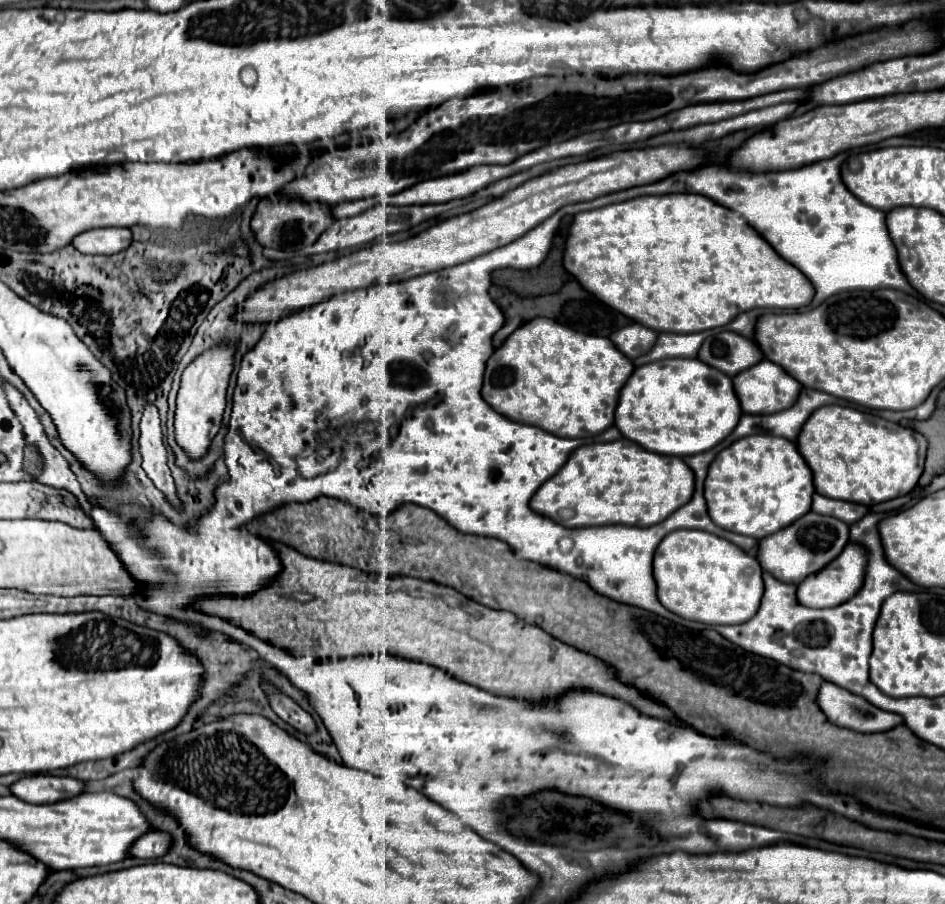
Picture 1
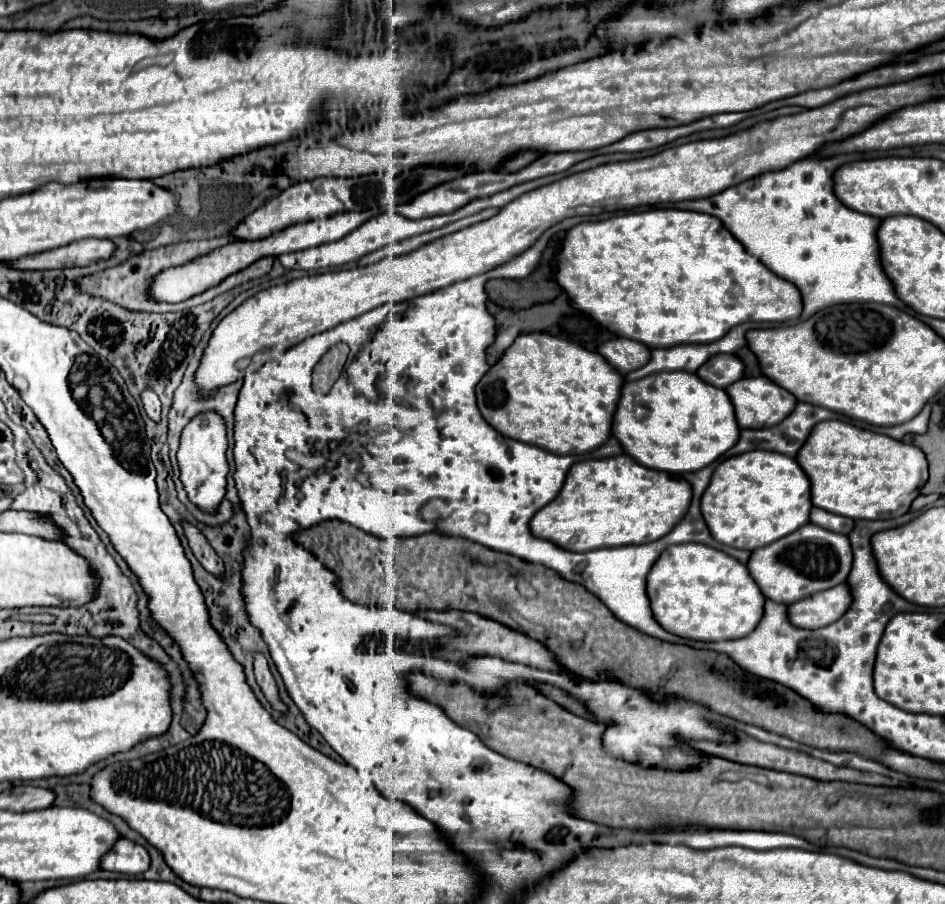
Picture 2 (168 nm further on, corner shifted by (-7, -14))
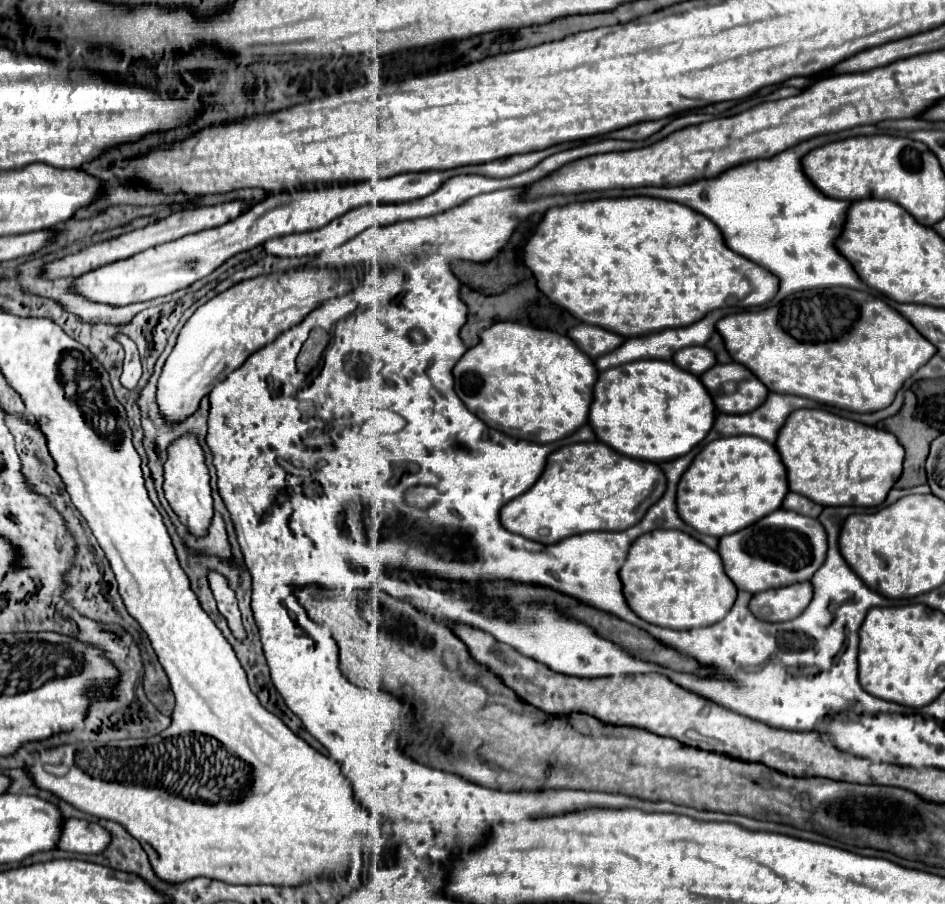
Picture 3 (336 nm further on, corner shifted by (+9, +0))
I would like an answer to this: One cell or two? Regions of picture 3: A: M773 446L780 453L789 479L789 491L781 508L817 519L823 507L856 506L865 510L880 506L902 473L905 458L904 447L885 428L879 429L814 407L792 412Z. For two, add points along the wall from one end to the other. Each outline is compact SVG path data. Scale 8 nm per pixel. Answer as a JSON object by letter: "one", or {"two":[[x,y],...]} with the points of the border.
{"A":{"two":[[789,491],[800,493],[814,500],[822,507]]}}

